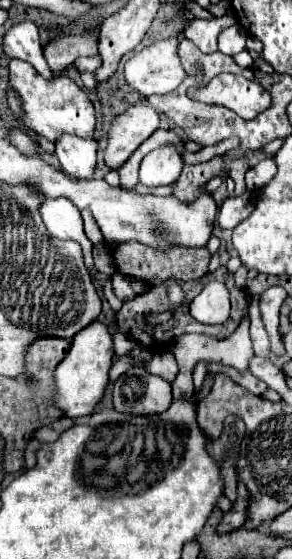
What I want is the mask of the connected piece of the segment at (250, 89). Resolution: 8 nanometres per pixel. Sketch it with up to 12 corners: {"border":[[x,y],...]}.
{"border":[[220,74],[206,86],[188,88],[202,104],[234,110],[244,120],[270,106],[260,84]]}

